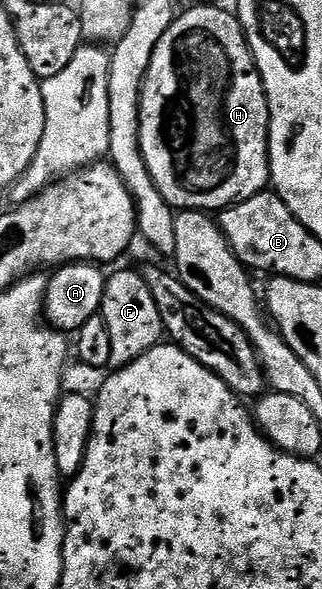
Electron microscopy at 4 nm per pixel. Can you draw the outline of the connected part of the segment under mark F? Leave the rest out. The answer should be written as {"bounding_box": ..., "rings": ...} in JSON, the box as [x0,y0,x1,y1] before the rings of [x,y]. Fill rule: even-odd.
{"bounding_box":[99,269,166,370],"rings":[[[139,269],[116,270],[107,275],[107,280],[99,317],[106,320],[106,328],[110,332],[108,366],[112,370],[121,370],[126,364],[138,360],[138,356],[150,352],[150,348],[161,345],[165,341],[166,333],[158,304],[154,302],[153,293],[140,275]]]}

